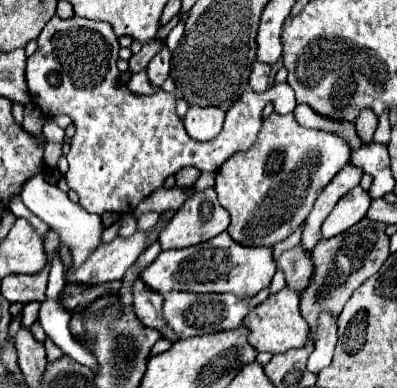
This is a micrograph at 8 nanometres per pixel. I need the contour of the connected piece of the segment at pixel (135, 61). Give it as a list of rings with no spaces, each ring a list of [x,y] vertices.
[[[152,40],[150,44],[142,46],[142,50],[140,50],[138,54],[134,54],[134,56],[128,60],[128,72],[136,74],[136,72],[146,70],[148,62],[152,60],[152,56],[154,56],[162,46],[164,46],[164,42],[158,42],[158,40]]]

